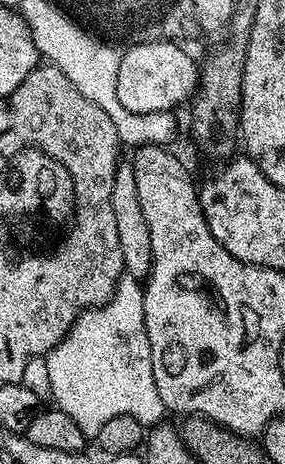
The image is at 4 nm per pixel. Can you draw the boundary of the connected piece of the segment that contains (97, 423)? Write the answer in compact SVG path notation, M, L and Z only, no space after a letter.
M122 275L117 292L101 307L90 307L77 318L65 339L48 355L47 374L51 377L51 399L56 410L67 413L83 429L86 437L95 437L111 417L135 417L135 421L156 425L167 412L155 389L151 369L151 345L145 328L145 293L142 284L130 275Z

